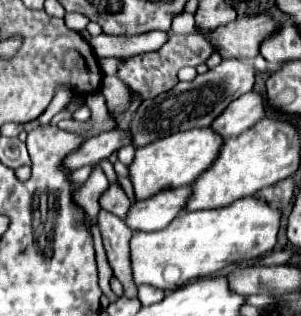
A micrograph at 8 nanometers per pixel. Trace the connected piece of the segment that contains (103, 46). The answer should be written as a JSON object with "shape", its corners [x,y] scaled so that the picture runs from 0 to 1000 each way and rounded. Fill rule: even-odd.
{"shape":[[[339,101],[299,127],[299,146],[326,184],[379,177],[405,190],[472,165],[525,158],[558,127],[558,114],[565,108],[545,108],[545,101],[485,101],[465,114],[372,114]]]}

